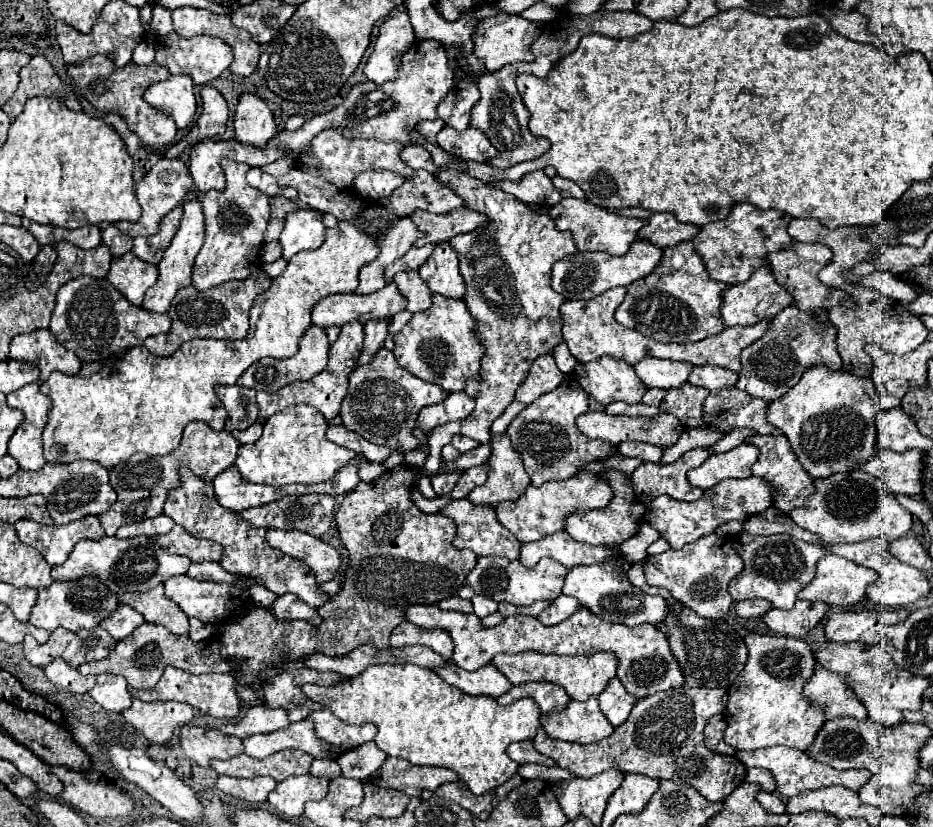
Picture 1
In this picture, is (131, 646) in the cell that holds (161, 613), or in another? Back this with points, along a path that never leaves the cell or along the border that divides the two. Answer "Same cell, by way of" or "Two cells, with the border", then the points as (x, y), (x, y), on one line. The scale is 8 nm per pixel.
Two cells, with the border (145, 622), (153, 623), (156, 625), (162, 625), (162, 627), (168, 629), (170, 633), (175, 633), (176, 635), (188, 634)

